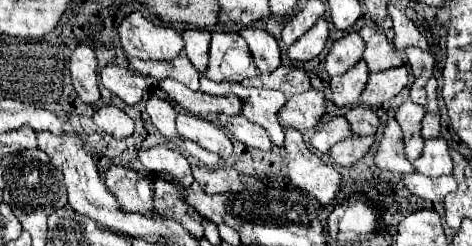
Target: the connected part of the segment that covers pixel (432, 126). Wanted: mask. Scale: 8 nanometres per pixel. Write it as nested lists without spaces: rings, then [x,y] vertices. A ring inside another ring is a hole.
[[[429,78],[427,86],[427,104],[425,104],[425,118],[421,122],[421,134],[423,138],[433,138],[441,134],[441,116],[439,116],[439,106],[437,106],[437,80]]]

